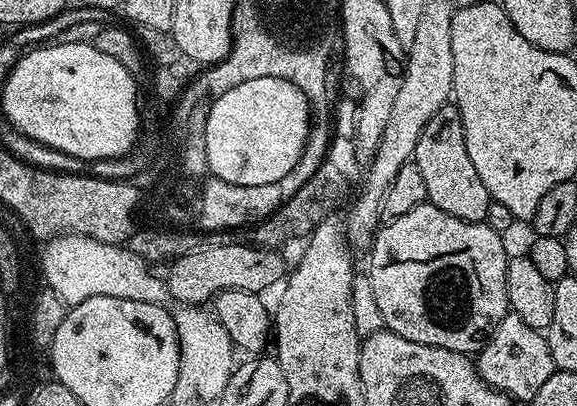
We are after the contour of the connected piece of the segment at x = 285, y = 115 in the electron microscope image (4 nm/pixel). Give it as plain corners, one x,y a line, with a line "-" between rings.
255,77
243,81
243,85
235,85
227,89
213,100
207,117
205,131
204,162
216,178
227,181
231,185
257,186
271,185
288,180
301,154
306,154
306,143
309,140
311,126
311,108
309,99
291,81
283,81
283,77

